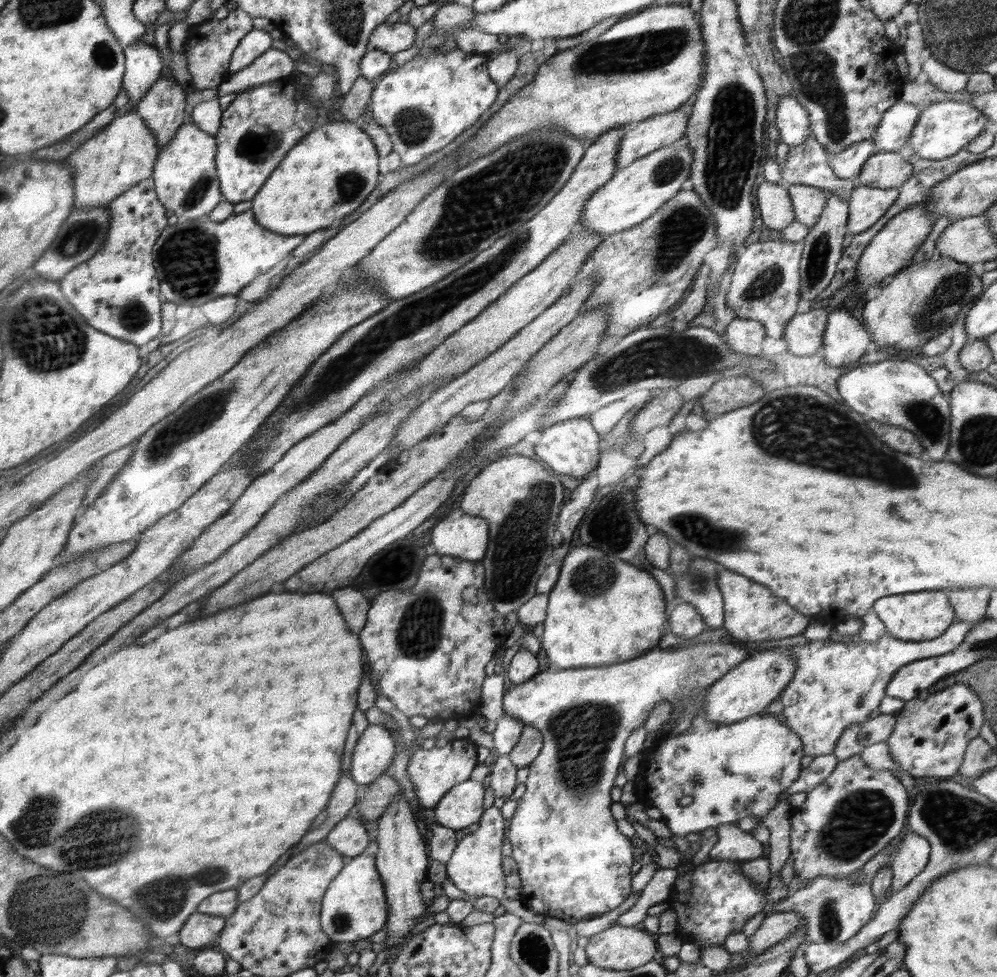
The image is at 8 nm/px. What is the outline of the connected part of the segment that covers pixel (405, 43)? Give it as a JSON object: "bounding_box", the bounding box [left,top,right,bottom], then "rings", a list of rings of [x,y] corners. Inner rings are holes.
{"bounding_box":[370,21,416,55],"rings":[[[400,21],[395,24],[380,26],[374,30],[370,42],[370,50],[380,49],[395,55],[410,48],[416,42],[416,29],[410,24],[402,24]]]}

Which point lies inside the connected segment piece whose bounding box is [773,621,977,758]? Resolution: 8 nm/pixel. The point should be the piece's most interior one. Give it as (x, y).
(837, 685)

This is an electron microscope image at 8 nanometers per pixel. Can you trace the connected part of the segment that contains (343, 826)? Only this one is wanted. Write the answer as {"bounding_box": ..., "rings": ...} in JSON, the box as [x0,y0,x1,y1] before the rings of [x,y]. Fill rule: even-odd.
{"bounding_box":[325,818,371,859],"rings":[[[343,818],[326,836],[325,841],[339,851],[345,858],[351,859],[362,854],[370,844],[368,835],[371,828],[364,825],[360,819]]]}

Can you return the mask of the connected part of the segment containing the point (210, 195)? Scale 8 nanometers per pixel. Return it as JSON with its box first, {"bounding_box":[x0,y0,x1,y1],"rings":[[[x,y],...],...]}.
{"bounding_box":[153,120,224,220],"rings":[[[191,120],[187,121],[174,140],[162,149],[153,178],[157,182],[160,200],[171,213],[175,213],[179,218],[198,220],[212,214],[222,204],[224,196],[217,169],[218,154],[217,135],[202,130]]]}

